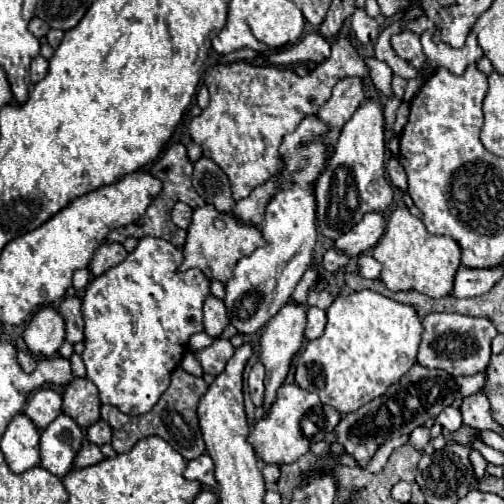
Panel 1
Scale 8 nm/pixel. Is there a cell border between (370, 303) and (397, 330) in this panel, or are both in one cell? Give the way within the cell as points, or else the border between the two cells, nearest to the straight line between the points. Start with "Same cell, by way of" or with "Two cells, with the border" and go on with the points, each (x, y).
Same cell, by way of (381, 314)

